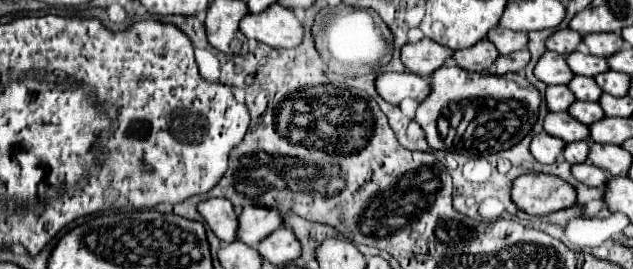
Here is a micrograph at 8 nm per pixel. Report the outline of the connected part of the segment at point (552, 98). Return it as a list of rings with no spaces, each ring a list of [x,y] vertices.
[[[550,85],[546,89],[546,103],[548,103],[548,109],[554,111],[554,113],[566,113],[568,107],[572,105],[572,101],[576,101],[574,93],[568,89],[568,87],[556,87],[556,85]]]

